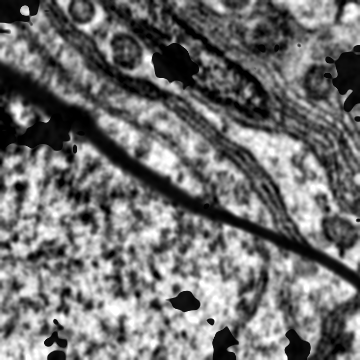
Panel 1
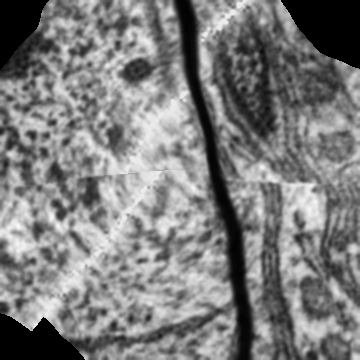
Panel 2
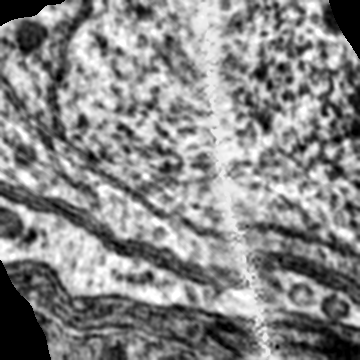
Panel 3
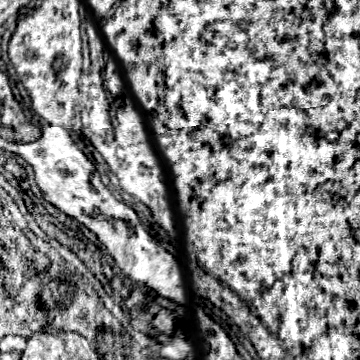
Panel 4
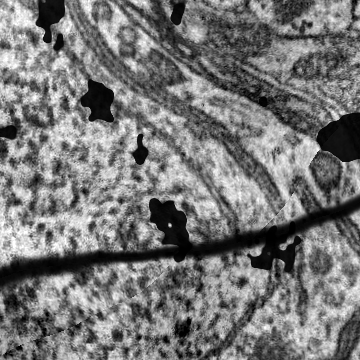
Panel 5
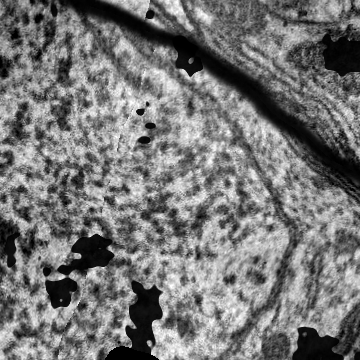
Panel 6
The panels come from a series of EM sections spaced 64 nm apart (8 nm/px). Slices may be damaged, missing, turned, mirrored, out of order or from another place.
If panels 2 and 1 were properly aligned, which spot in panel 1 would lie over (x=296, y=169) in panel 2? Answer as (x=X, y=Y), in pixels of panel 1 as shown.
(x=296, y=115)

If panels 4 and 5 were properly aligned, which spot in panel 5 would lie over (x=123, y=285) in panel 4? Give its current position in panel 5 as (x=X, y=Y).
(x=241, y=89)

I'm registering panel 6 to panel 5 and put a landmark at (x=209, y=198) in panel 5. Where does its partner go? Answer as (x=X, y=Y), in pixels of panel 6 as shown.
(x=231, y=136)

